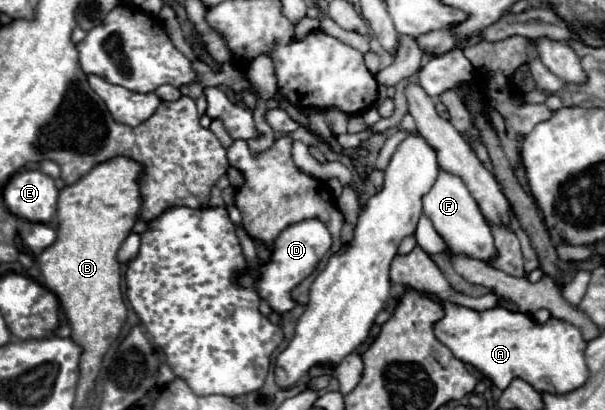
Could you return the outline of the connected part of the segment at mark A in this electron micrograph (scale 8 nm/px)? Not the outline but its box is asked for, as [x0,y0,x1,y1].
[434,302,586,394]

